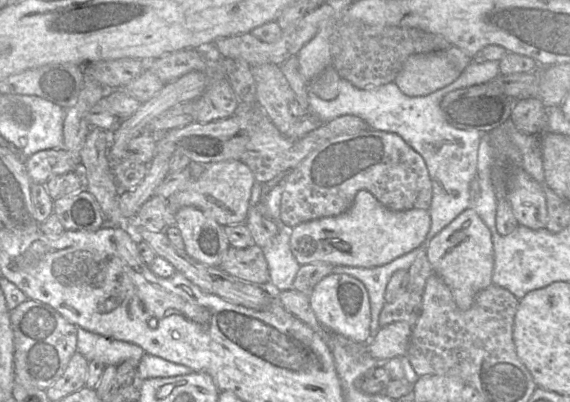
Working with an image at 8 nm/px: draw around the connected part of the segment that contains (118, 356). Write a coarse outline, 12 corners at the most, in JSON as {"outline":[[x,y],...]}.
{"outline":[[77,327],[76,352],[118,366],[145,354],[136,344]]}

